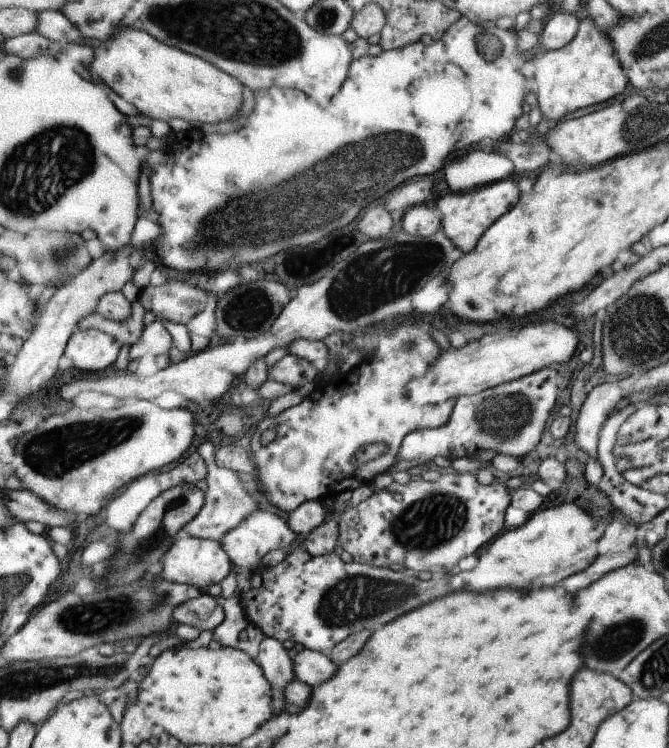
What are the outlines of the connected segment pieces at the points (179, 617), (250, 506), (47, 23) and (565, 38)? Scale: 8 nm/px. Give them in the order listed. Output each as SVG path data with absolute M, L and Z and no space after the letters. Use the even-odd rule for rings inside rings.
M202 592L198 598L193 598L184 604L180 604L172 612L171 625L190 624L198 630L213 630L225 618L224 608L216 597L208 592Z
M209 441L204 442L198 447L197 452L206 458L206 464L208 464L208 478L205 478L208 488L204 490L204 506L190 522L187 522L186 526L182 526L182 530L194 538L220 541L222 536L226 536L226 532L235 529L250 514L254 514L254 510L258 510L258 502L244 490L235 471L214 464L214 444Z
M46 10L38 13L37 31L54 42L84 44L80 30L62 14L62 11Z
M554 10L545 21L542 34L539 34L537 49L545 52L566 46L577 35L579 23L580 15Z

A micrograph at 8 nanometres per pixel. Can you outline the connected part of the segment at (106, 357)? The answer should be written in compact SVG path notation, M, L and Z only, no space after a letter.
M75 328L66 345L65 356L80 370L102 373L116 362L121 346L102 330Z

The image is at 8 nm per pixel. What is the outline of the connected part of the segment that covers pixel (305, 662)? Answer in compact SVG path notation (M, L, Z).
M300 649L292 659L294 674L300 682L306 682L310 687L320 686L334 678L339 665L330 660L330 656L308 649Z

